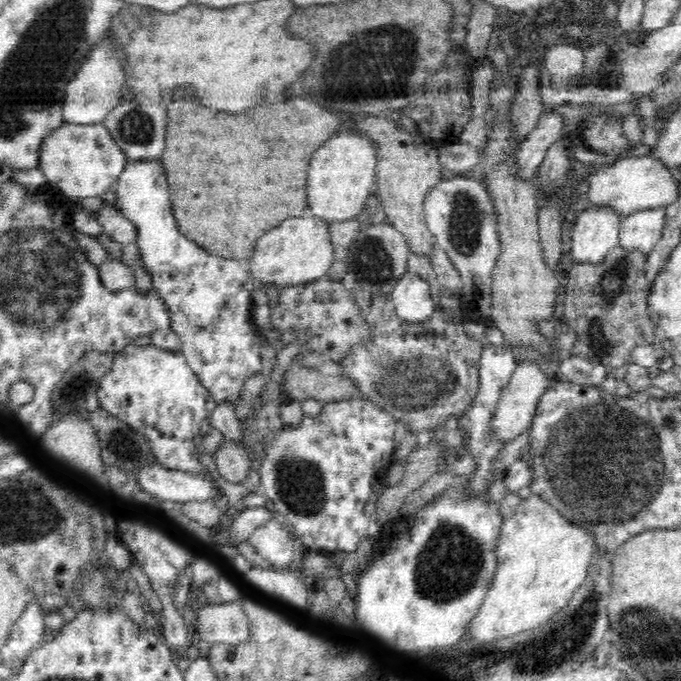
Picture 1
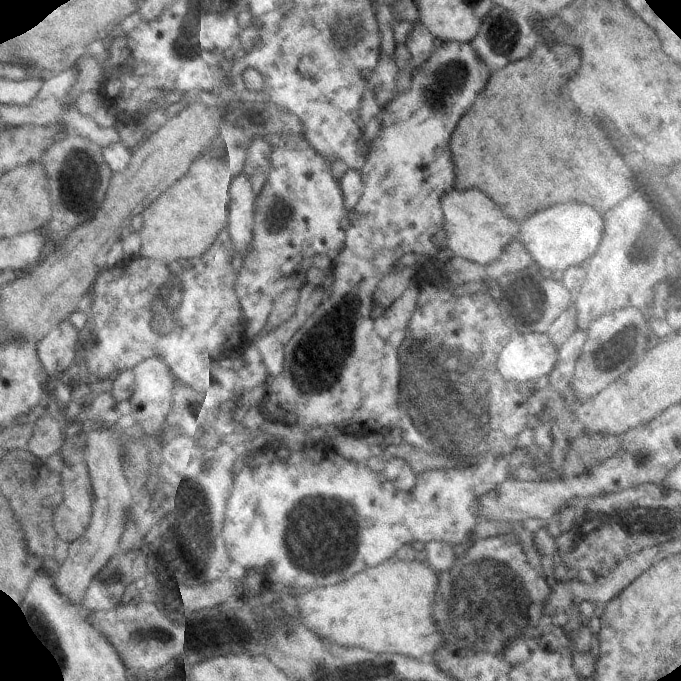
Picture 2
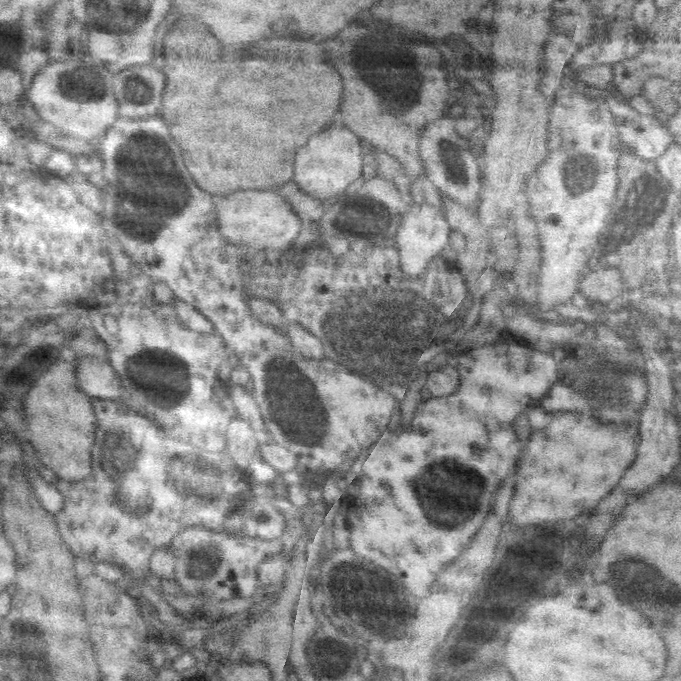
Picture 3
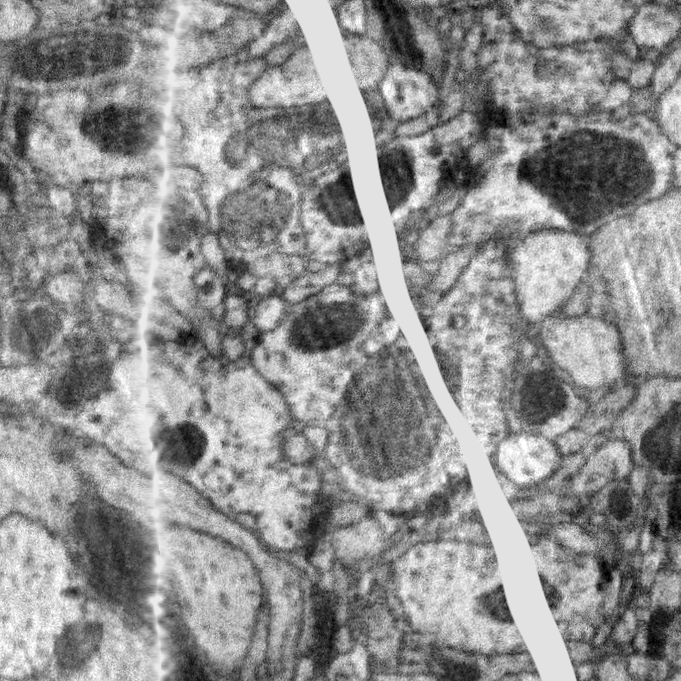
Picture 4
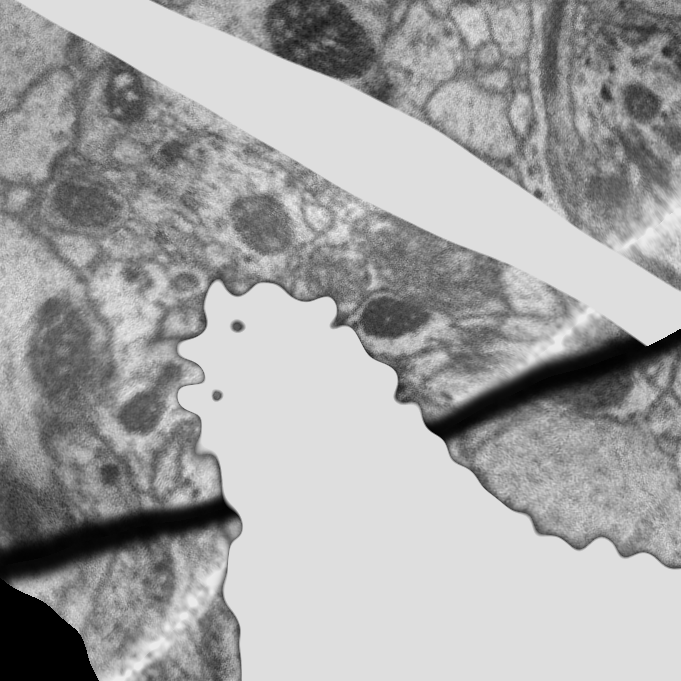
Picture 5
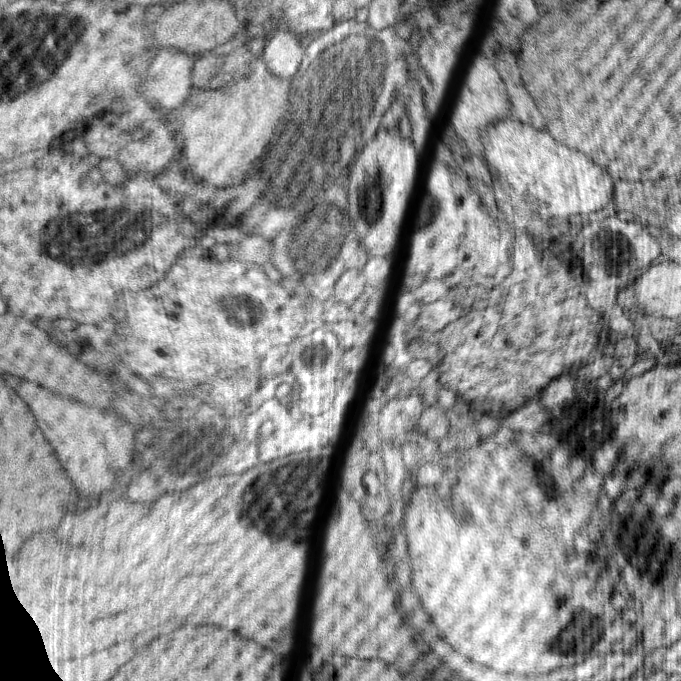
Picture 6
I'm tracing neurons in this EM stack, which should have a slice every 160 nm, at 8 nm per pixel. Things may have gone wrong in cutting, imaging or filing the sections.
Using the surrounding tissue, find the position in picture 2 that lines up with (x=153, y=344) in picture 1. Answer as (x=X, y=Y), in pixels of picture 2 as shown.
(x=345, y=168)

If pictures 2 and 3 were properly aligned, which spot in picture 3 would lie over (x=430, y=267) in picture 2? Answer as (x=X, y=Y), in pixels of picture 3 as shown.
(x=285, y=283)

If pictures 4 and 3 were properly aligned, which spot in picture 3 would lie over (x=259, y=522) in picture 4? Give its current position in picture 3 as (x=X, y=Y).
(x=516, y=403)

